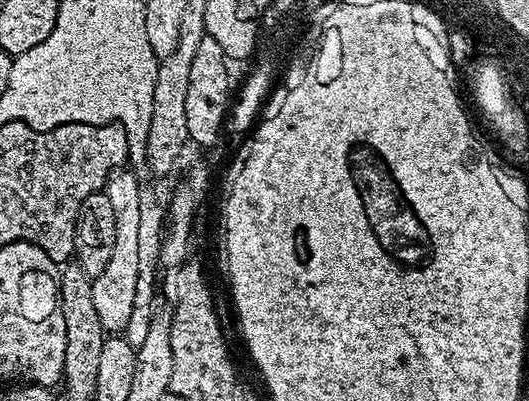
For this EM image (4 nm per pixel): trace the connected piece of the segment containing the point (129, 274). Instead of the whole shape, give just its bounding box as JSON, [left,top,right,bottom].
[92,171,143,334]

